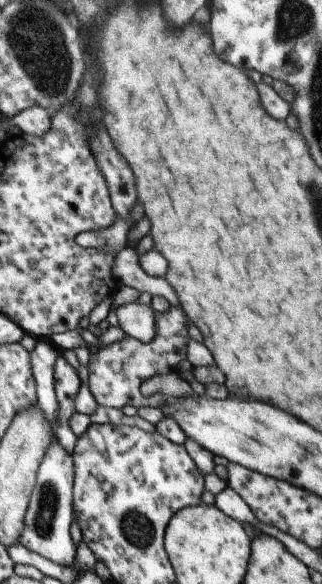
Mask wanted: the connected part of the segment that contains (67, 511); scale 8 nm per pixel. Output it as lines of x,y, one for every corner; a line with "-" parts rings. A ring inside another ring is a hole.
58,441
52,442
38,468
36,485
30,494
25,526
19,541
26,549
64,567
74,565
76,559
76,545
71,534
73,487
76,479
74,469
73,453
68,453

